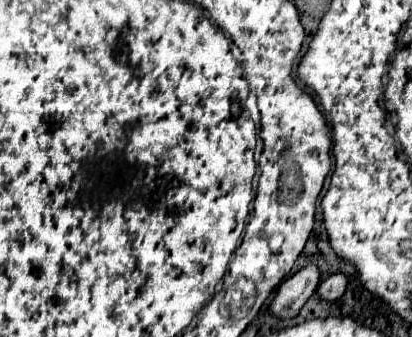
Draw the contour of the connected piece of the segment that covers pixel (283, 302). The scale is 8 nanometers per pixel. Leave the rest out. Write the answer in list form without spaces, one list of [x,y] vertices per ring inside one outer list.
[[[311,264],[279,284],[277,294],[269,306],[269,312],[281,320],[295,318],[303,308],[303,304],[315,292],[317,284],[319,284],[319,270],[317,266]]]

